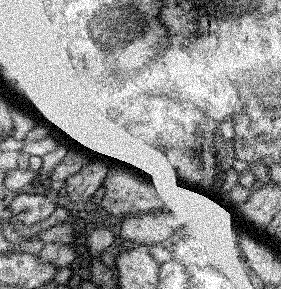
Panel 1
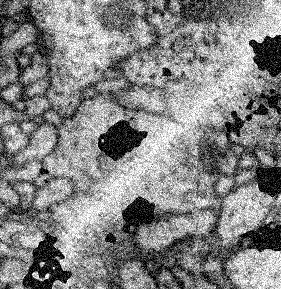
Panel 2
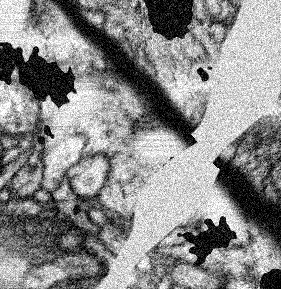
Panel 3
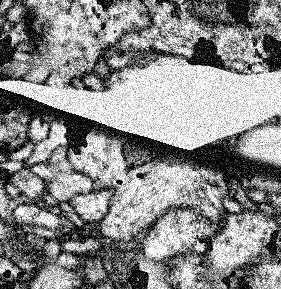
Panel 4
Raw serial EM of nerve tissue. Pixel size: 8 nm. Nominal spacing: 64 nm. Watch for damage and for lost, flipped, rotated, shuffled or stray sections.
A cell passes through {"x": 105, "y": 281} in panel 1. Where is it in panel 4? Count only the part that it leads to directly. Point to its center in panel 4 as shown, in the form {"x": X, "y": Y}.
{"x": 94, "y": 270}

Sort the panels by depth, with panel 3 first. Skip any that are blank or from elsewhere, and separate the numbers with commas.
3, 4, 2, 1

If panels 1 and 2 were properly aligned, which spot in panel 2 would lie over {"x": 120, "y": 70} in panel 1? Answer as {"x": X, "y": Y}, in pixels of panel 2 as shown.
{"x": 126, "y": 56}

